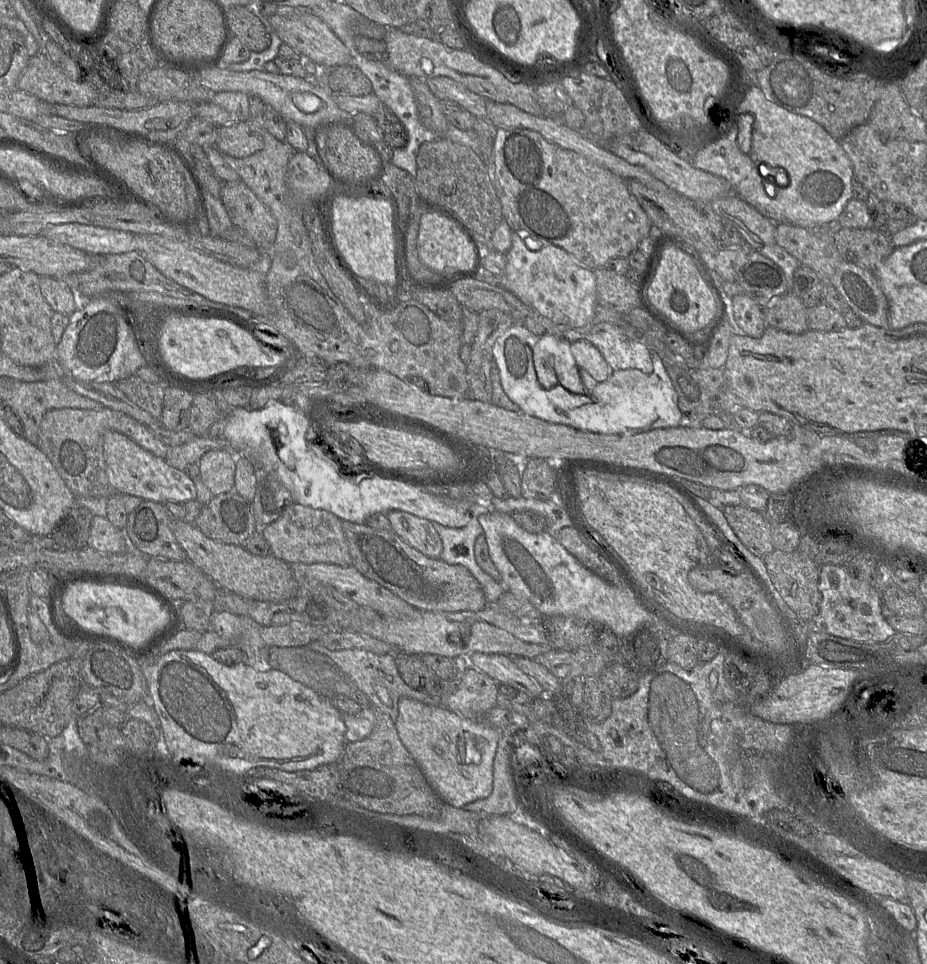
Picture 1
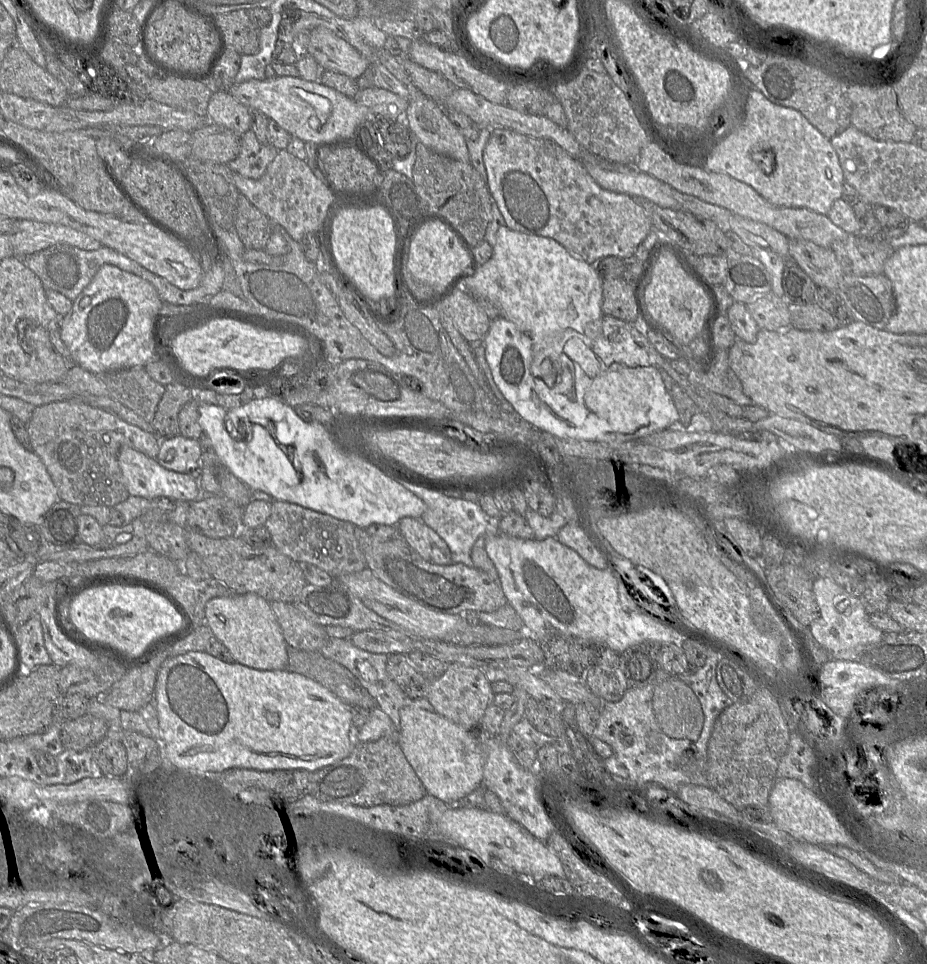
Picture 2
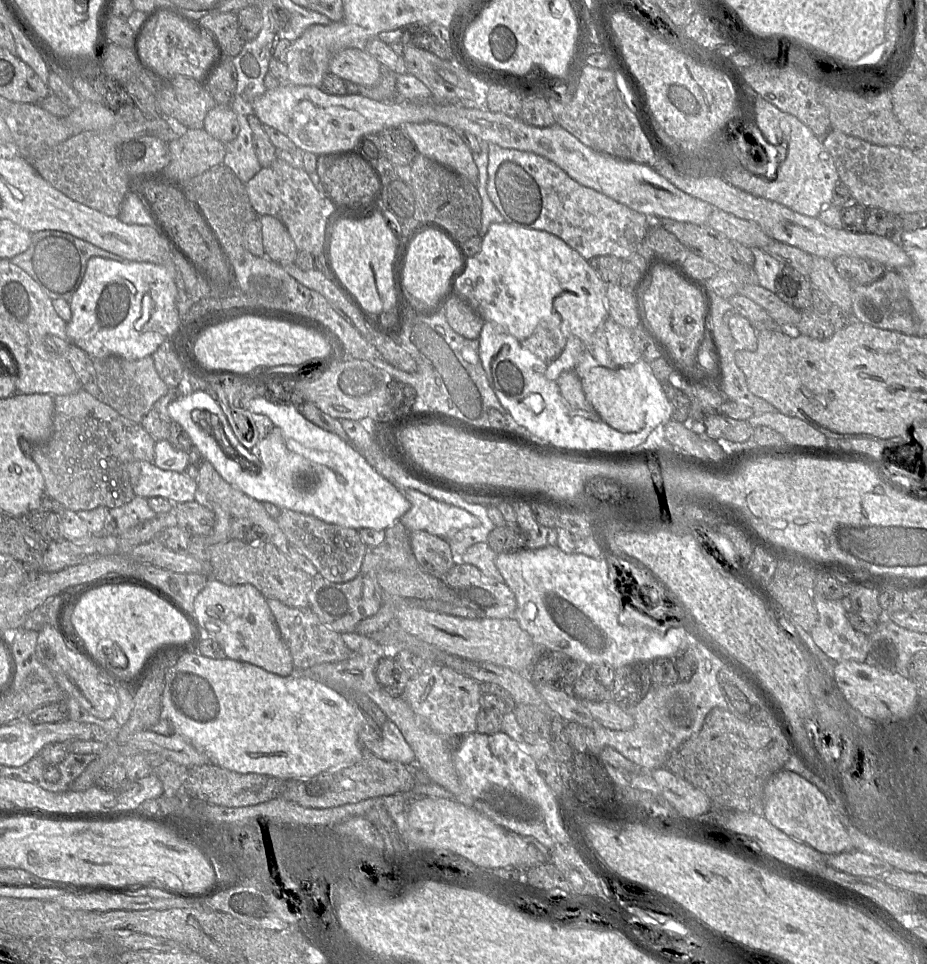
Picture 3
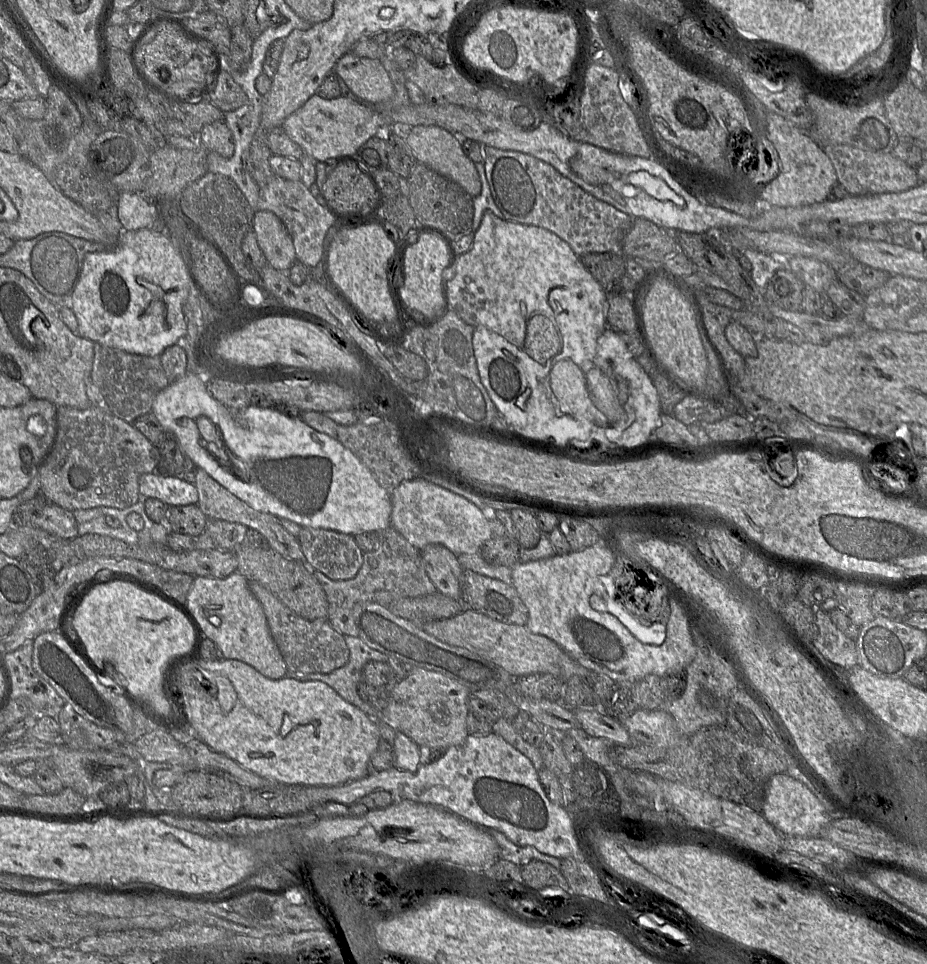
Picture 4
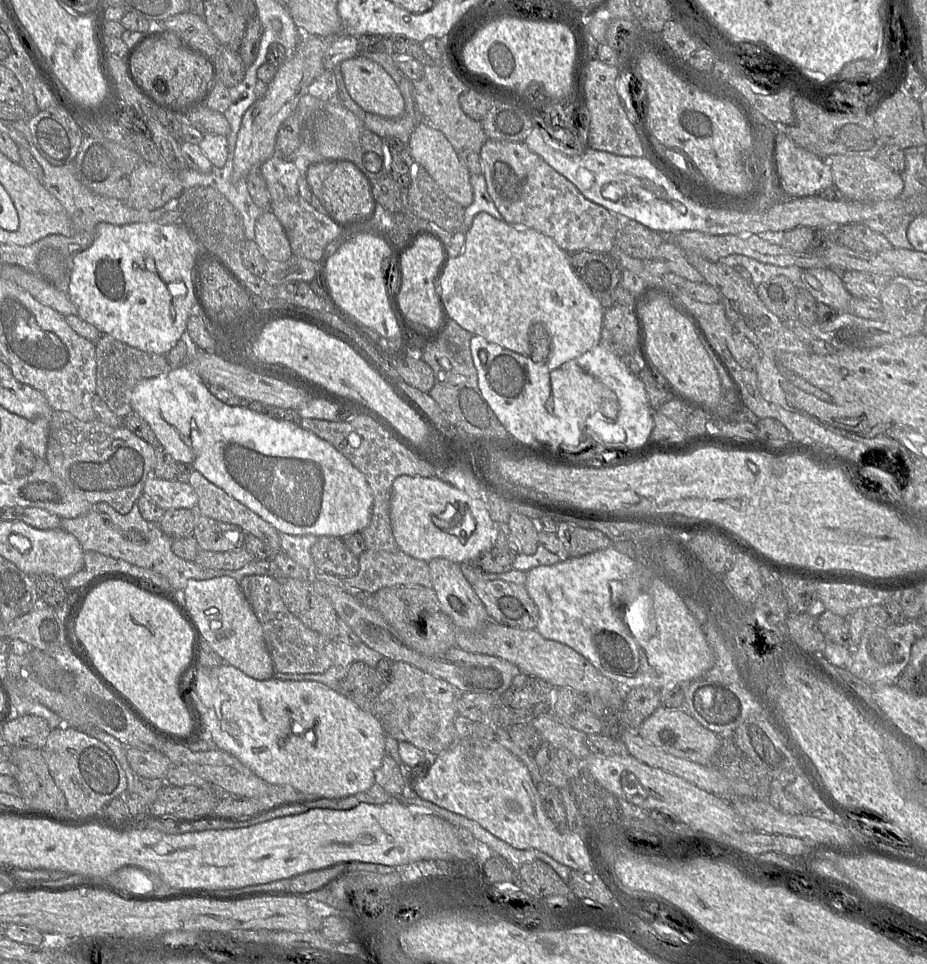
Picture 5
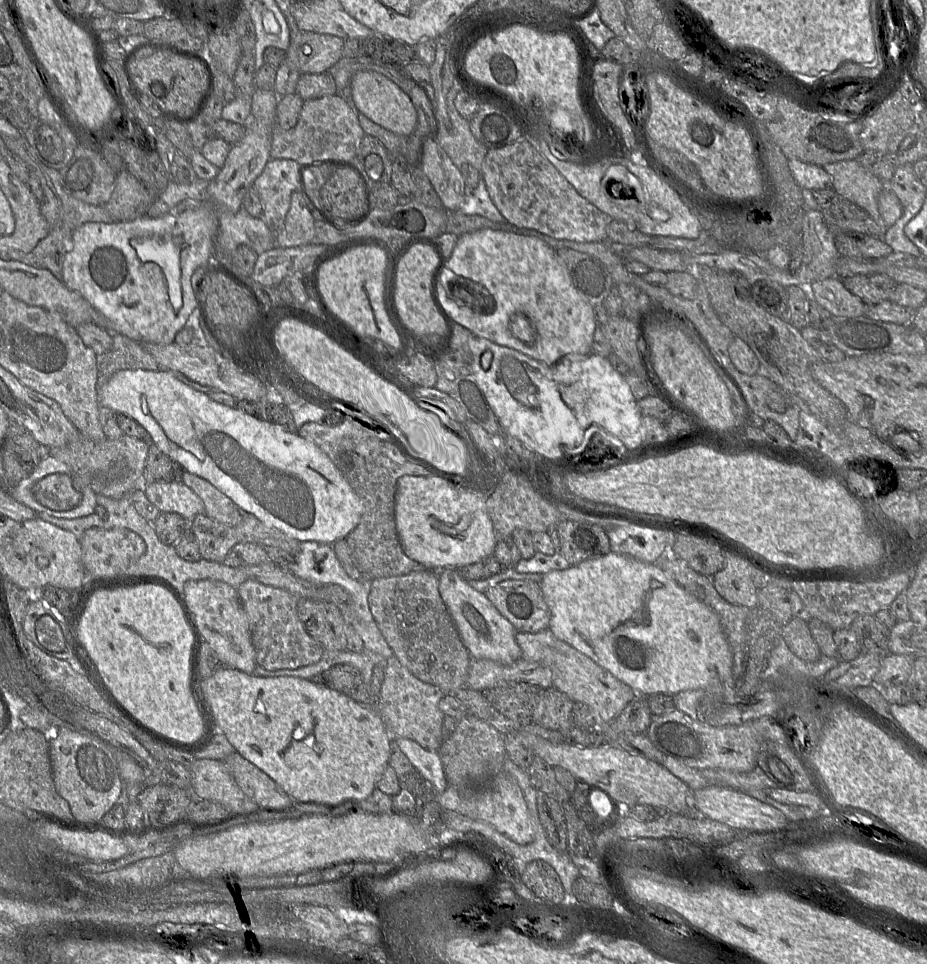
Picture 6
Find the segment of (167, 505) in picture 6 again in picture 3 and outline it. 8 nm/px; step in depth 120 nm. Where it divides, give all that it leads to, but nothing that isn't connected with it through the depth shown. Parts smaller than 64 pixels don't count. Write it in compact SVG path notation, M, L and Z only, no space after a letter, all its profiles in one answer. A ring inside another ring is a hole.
M134 461L128 465L128 474L135 496L161 497L173 504L199 498L196 480L183 473L162 470L152 462Z

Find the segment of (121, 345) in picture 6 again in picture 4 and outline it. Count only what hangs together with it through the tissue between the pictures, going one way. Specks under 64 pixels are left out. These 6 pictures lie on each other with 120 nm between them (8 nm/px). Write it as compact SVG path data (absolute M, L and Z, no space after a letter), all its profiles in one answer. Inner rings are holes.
M94 343L90 380L99 388L110 413L129 423L150 412L156 395L170 384L161 365L160 356L130 354L100 343Z

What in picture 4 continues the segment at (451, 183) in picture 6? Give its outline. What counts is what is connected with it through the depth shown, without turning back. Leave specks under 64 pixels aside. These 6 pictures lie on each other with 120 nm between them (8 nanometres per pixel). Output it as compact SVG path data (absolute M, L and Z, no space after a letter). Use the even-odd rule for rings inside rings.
M418 125L410 128L400 128L412 151L416 162L426 165L438 174L460 185L472 197L481 192L481 181L475 163L464 153L462 139L455 134L435 125Z

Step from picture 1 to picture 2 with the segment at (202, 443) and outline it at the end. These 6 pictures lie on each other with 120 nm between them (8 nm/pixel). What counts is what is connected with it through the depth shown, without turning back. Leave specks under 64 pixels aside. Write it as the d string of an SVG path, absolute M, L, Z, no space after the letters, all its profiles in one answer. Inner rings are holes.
M178 434L161 439L156 460L168 470L185 473L186 468L197 466L201 455L202 450L199 440L186 438Z

